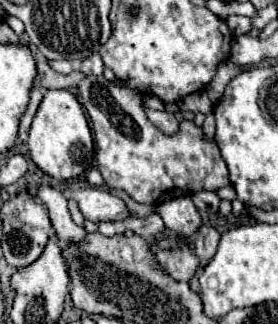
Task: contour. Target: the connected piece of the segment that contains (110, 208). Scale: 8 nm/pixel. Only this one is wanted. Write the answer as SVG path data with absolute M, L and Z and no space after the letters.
M79 188L79 190L63 190L65 198L73 198L79 204L81 214L99 224L99 222L113 222L113 220L125 220L129 216L129 210L125 202L107 190L99 188Z

